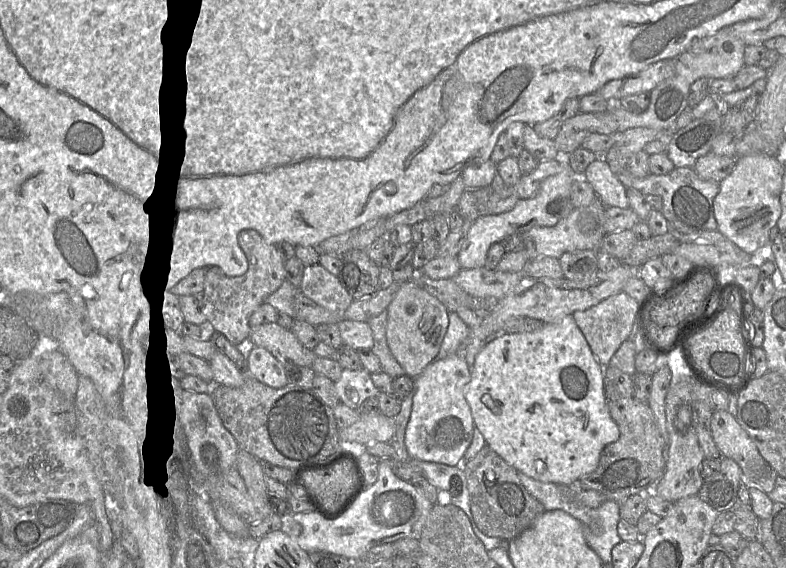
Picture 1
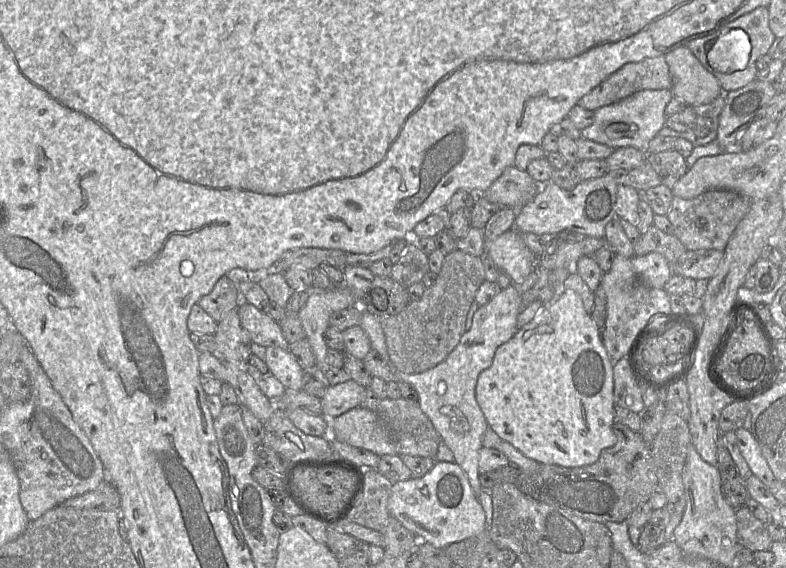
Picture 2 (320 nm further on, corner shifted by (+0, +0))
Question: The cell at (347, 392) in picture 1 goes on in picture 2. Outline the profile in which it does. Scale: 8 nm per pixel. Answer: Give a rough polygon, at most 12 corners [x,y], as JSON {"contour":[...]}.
{"contour":[[354,380],[329,386],[321,415],[335,418],[360,407],[366,388]]}

